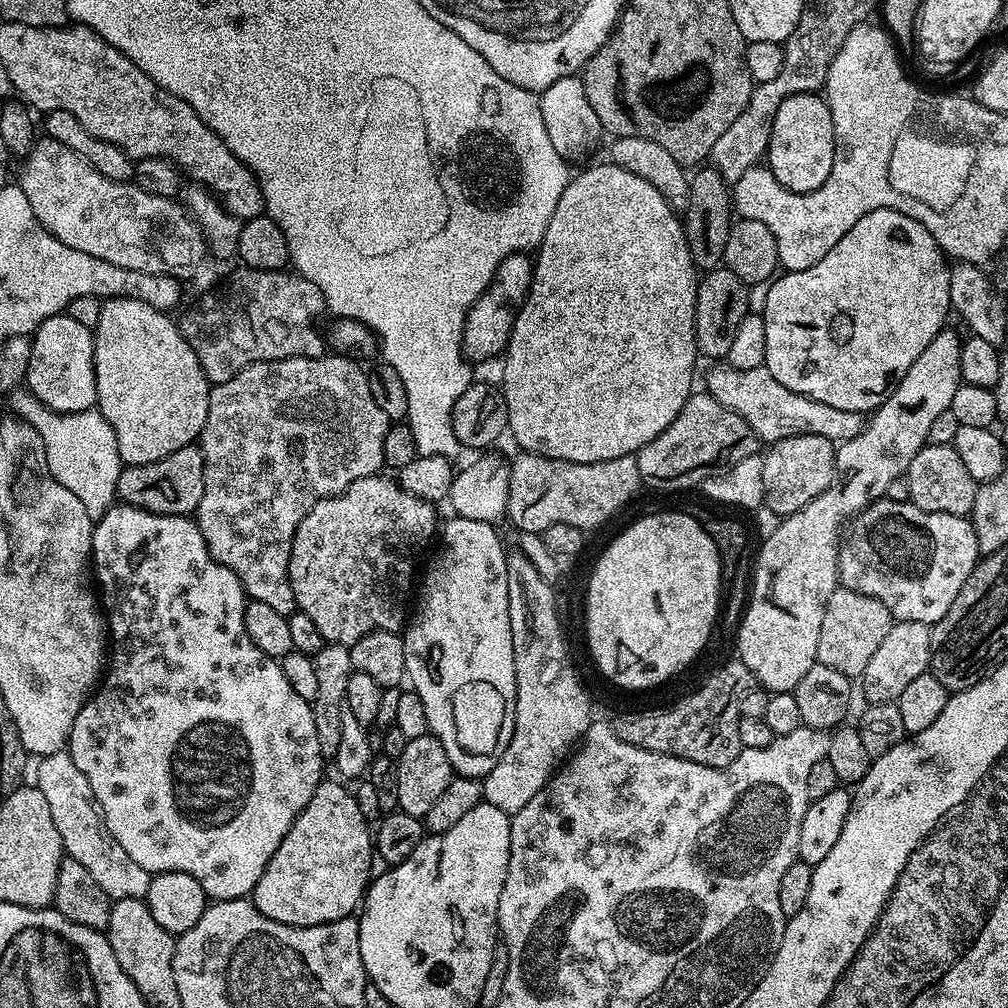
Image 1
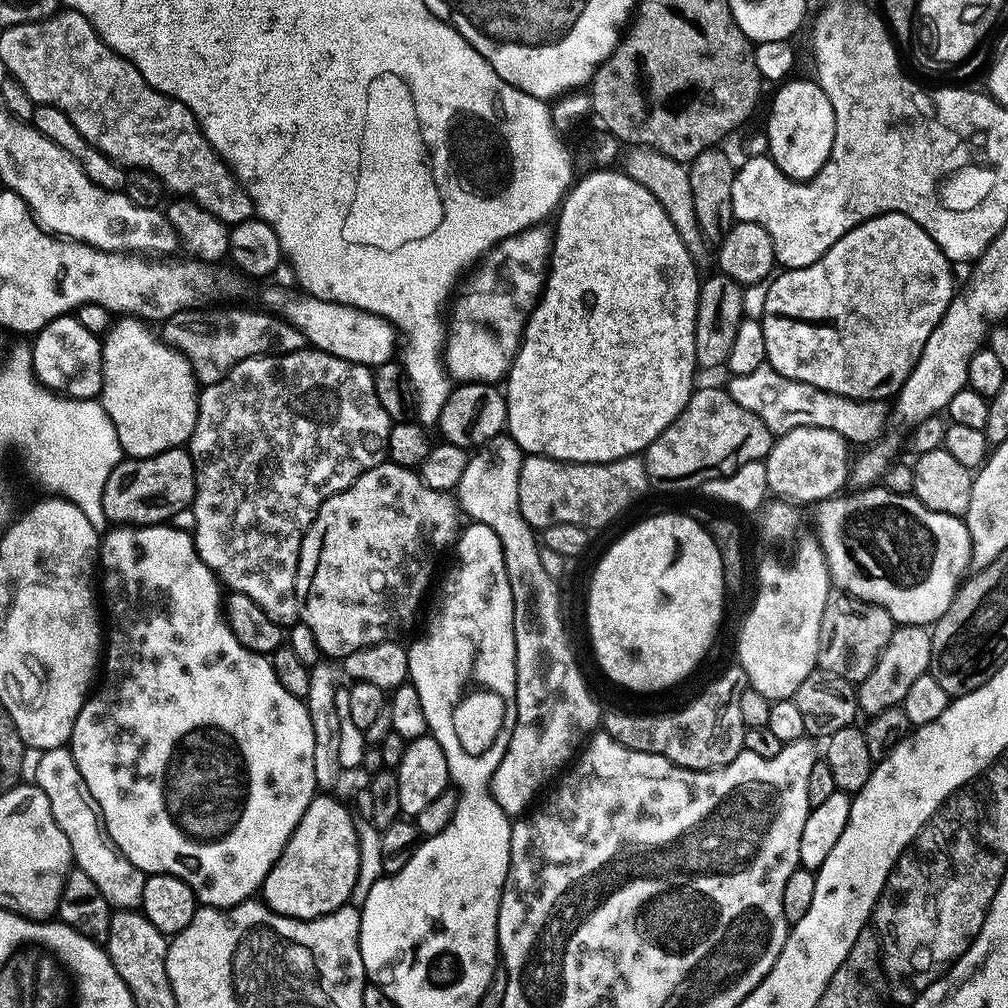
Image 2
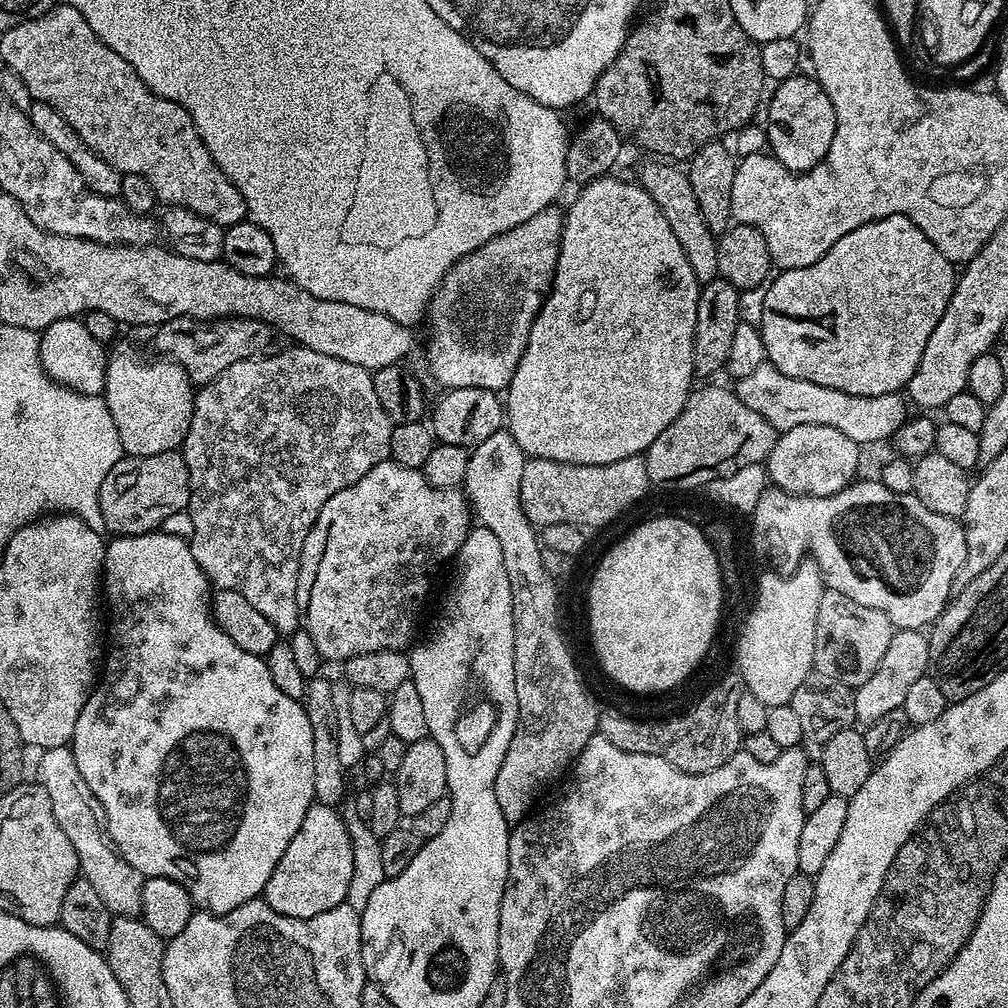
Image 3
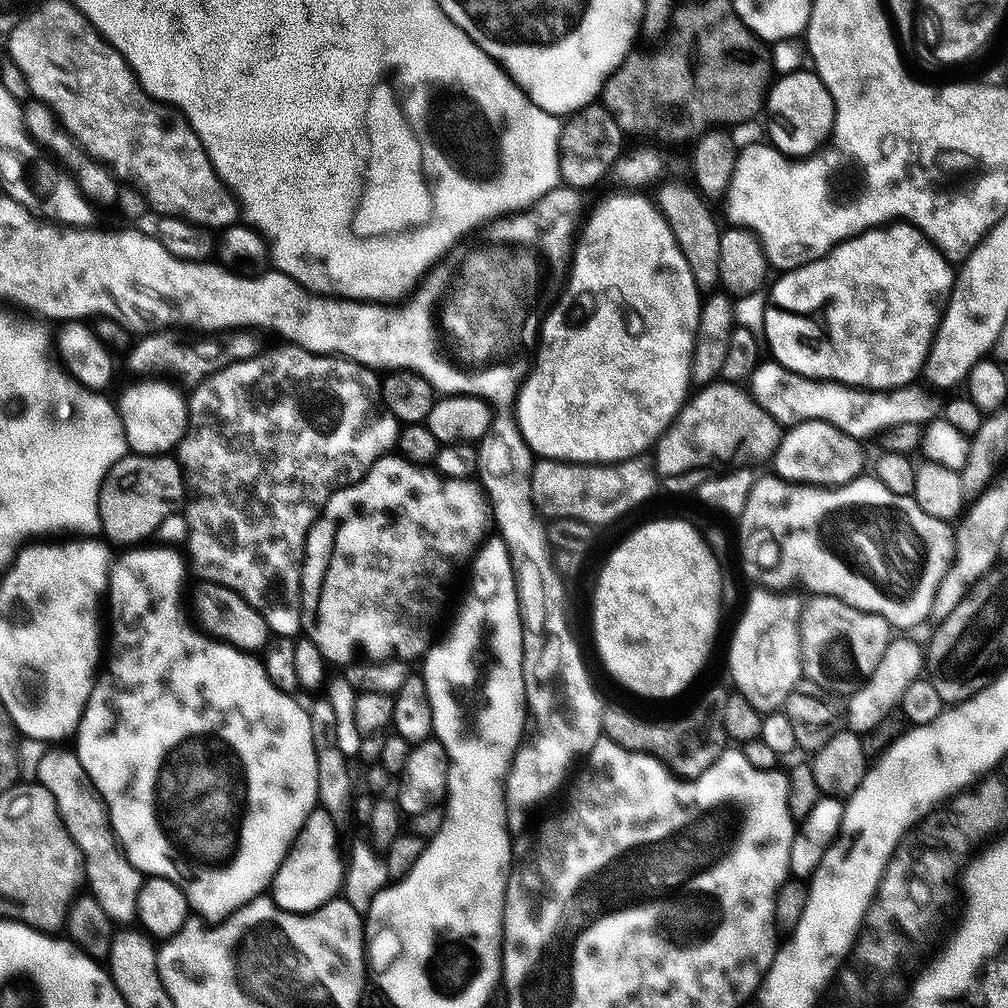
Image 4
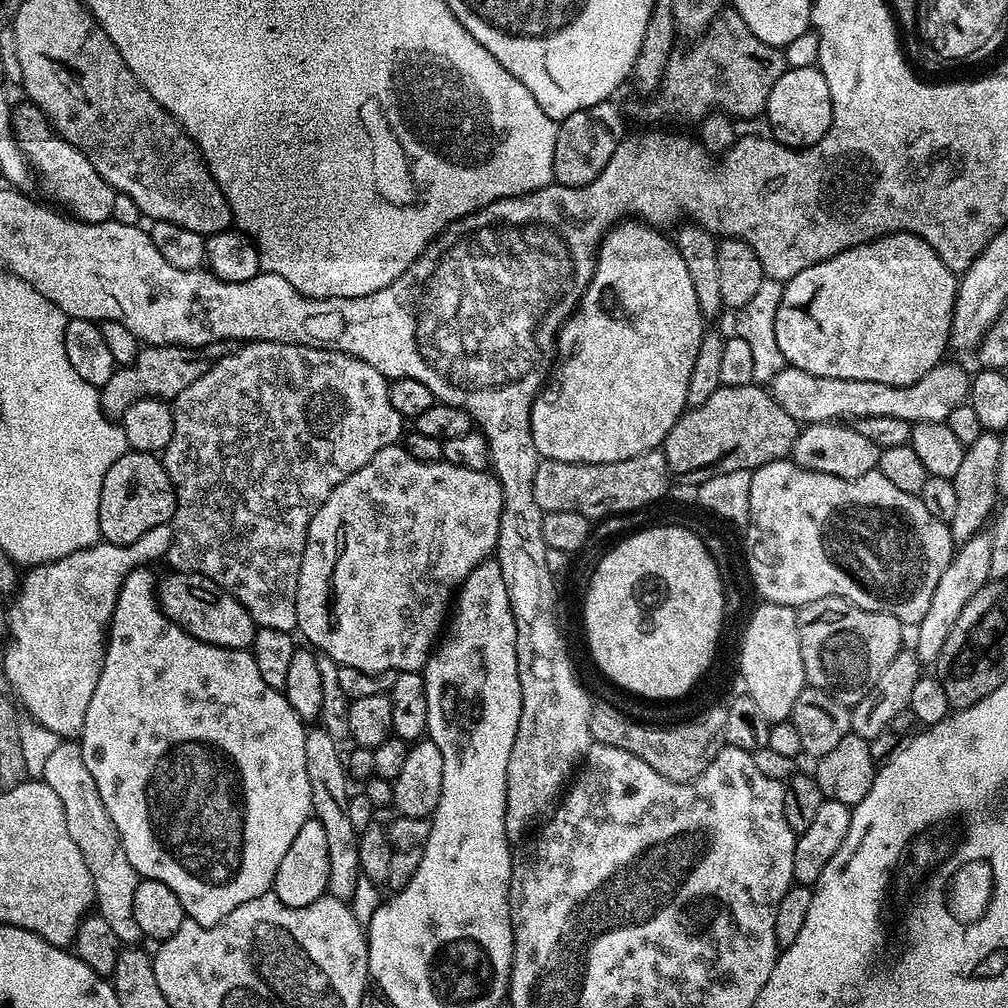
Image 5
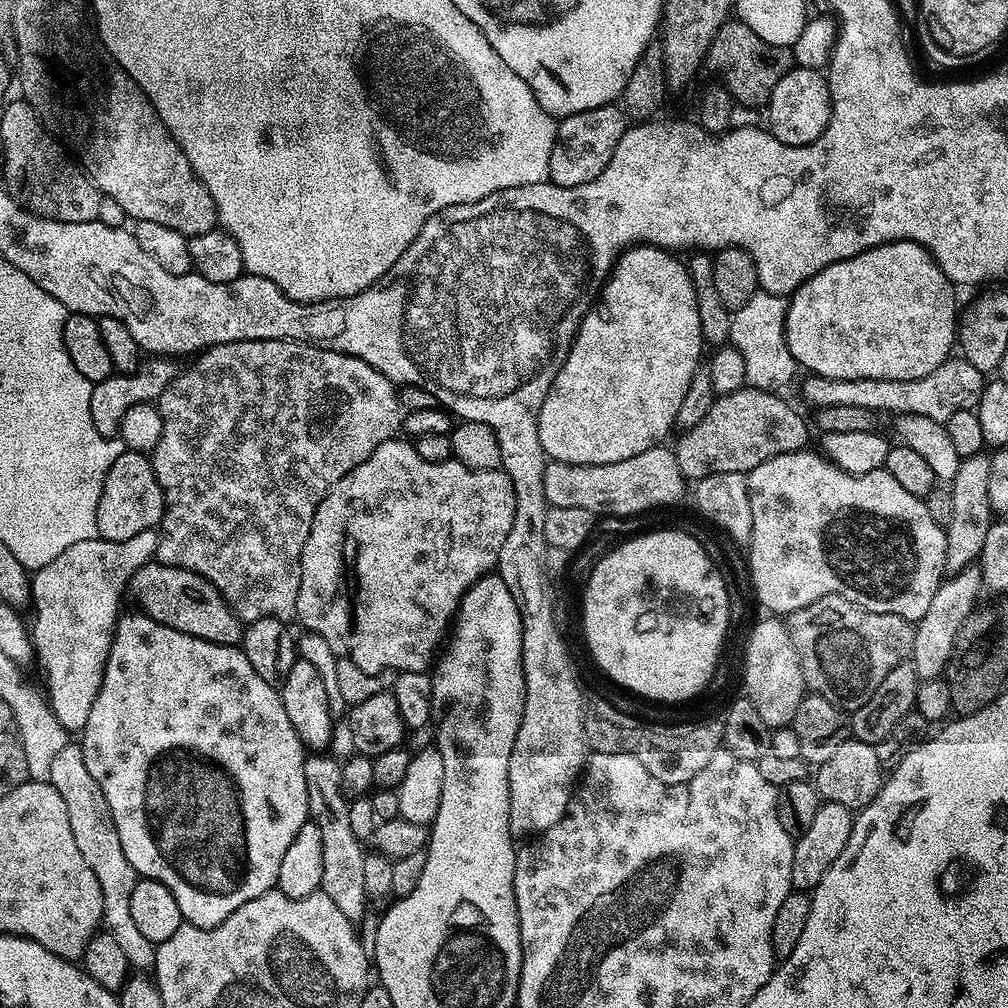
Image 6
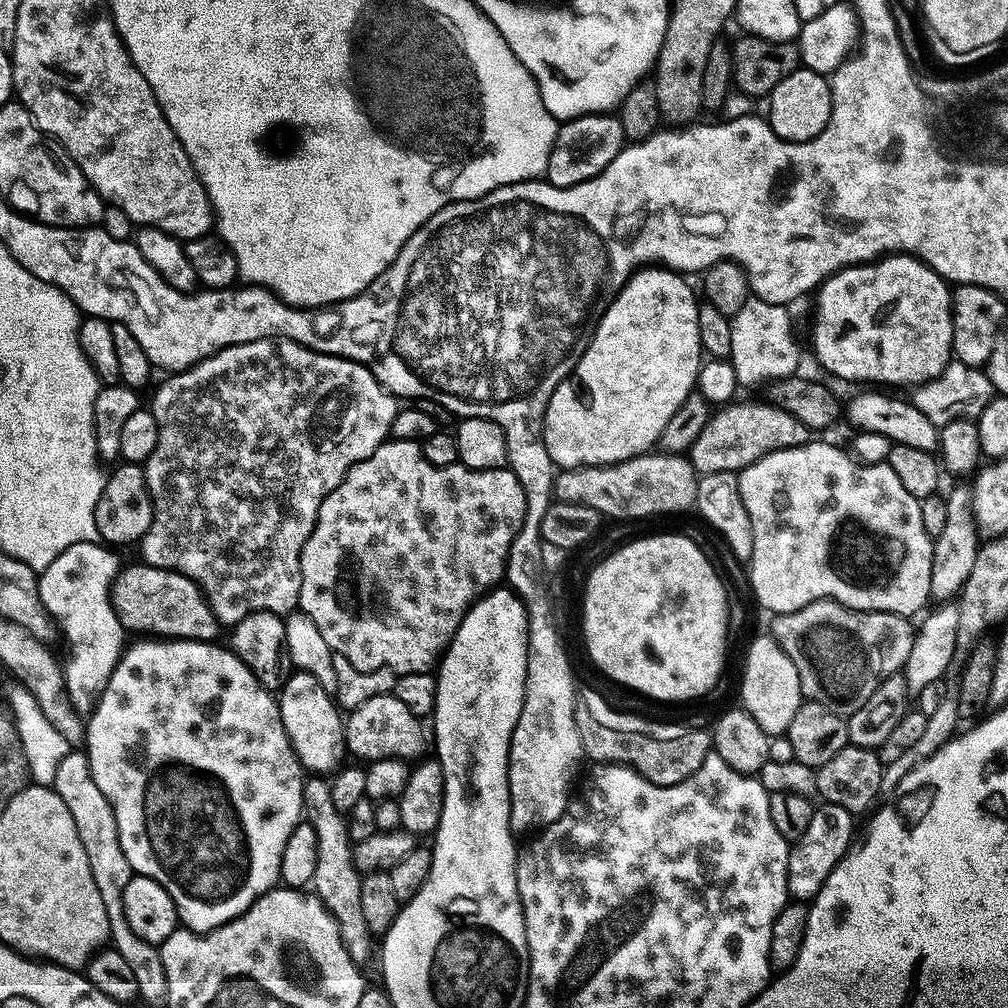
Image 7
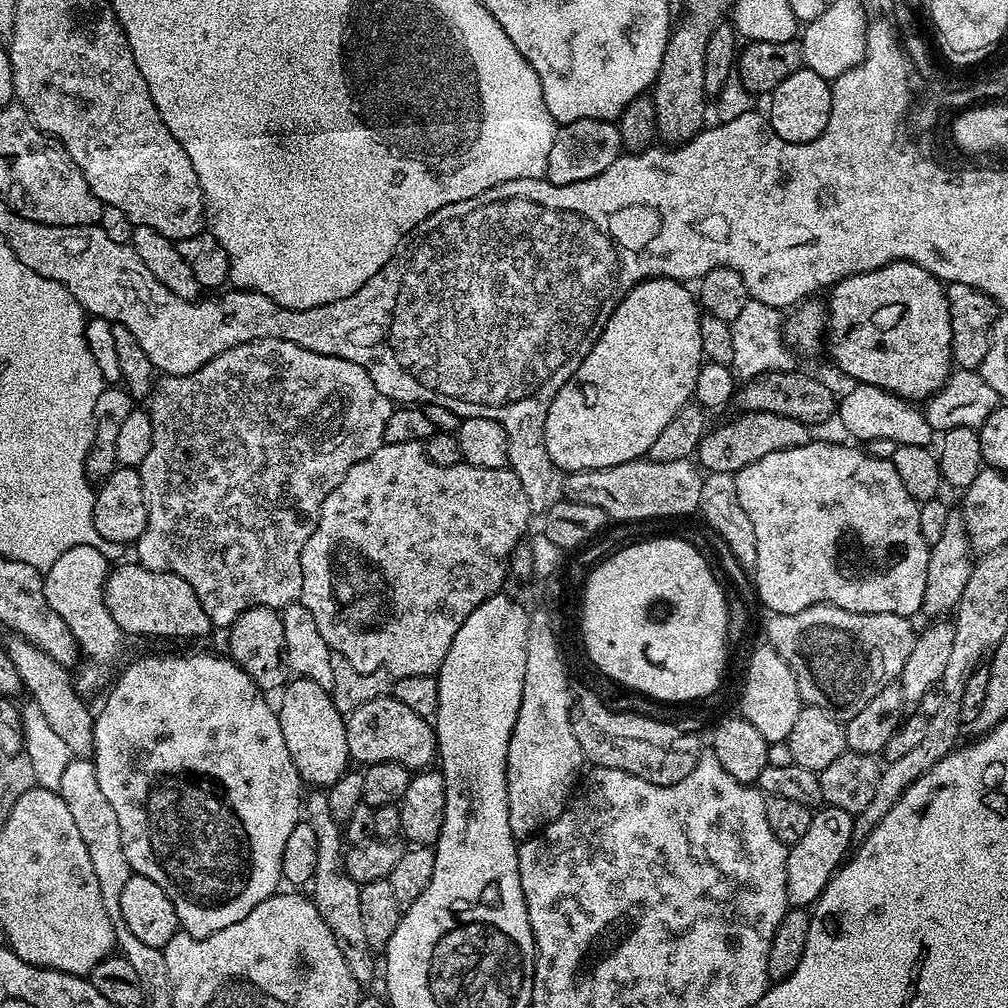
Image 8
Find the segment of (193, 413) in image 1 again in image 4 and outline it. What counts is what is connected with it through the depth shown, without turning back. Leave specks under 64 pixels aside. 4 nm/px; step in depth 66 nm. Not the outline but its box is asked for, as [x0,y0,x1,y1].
[118,378,188,456]

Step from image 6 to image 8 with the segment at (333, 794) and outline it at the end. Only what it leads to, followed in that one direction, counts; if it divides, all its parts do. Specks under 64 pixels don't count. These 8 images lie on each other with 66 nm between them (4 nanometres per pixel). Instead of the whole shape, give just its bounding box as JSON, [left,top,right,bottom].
[302,790,378,986]

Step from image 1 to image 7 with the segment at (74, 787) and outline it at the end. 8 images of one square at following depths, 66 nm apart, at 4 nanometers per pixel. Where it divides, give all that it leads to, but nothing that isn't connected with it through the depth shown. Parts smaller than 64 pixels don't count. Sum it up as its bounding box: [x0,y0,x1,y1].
[51,750,168,1005]

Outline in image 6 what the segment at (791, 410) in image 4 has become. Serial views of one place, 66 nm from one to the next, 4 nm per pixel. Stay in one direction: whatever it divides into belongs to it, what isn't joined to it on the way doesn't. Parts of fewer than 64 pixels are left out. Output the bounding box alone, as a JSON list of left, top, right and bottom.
[800,358,986,422]

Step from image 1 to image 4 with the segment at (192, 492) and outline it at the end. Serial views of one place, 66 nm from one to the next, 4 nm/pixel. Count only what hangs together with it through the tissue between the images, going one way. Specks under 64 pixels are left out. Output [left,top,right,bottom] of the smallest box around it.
[98,454,186,546]

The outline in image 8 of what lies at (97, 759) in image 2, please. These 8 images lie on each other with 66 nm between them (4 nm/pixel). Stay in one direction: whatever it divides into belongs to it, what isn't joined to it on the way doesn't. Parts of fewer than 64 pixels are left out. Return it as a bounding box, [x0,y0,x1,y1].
[94,652,302,936]

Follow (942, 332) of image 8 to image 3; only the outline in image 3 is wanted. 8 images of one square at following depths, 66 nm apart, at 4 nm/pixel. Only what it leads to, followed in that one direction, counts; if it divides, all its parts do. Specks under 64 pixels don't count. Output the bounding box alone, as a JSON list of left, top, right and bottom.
[758,216,958,396]

